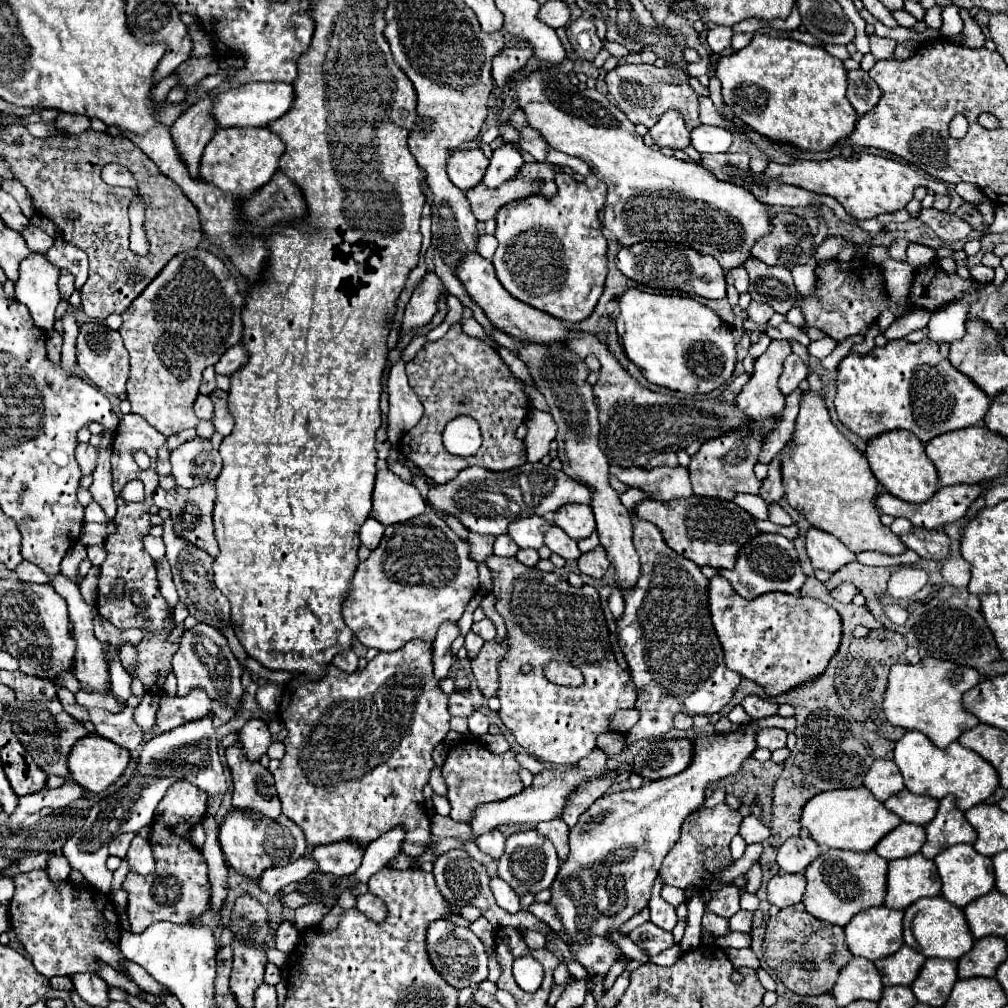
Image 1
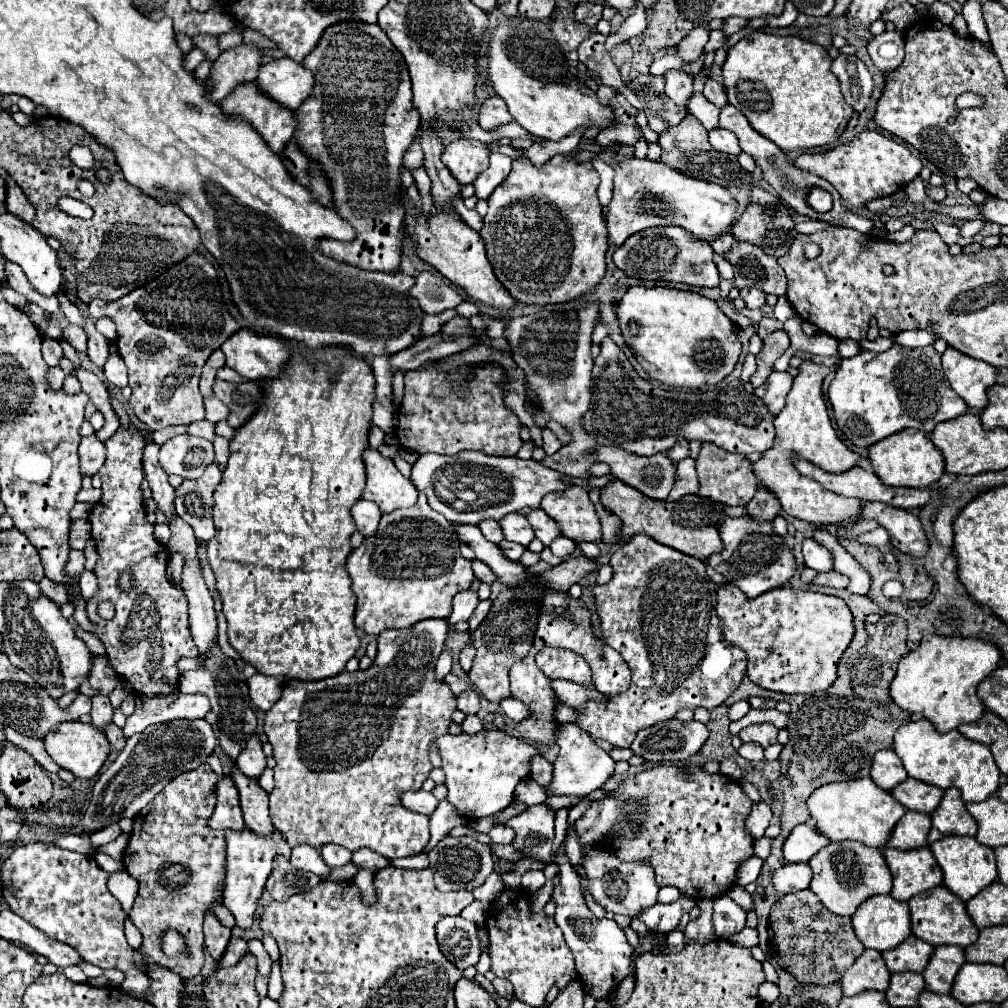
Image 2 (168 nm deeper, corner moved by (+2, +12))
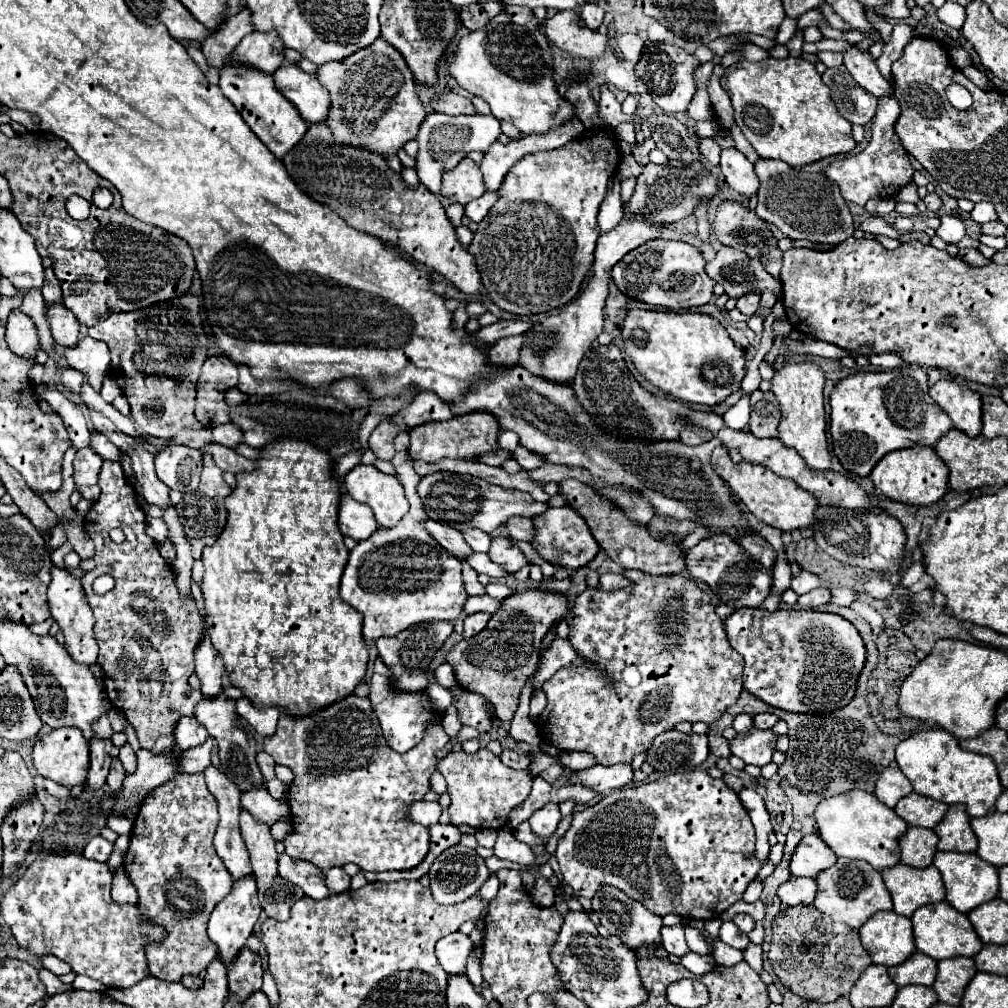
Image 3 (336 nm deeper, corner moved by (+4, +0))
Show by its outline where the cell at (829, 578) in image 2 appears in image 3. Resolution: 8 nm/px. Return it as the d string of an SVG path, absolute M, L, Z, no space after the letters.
M815 588L797 600L797 608L815 608L821 604L827 604L831 600L831 592L827 588Z

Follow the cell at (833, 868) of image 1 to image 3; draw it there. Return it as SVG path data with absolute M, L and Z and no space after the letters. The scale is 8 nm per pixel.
M839 858L831 868L819 872L817 884L819 884L819 892L813 906L819 912L827 914L831 920L843 922L851 928L861 928L873 914L881 910L893 910L891 894L887 892L881 874L867 862Z

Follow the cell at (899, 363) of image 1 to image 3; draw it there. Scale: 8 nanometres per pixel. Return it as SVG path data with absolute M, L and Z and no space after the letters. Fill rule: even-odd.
M919 366L897 368L895 372L855 372L843 378L829 396L831 444L843 468L863 478L869 476L875 464L893 450L917 444L935 446L953 426L949 424L949 416L937 408L927 390L927 374ZM905 378L909 378L913 390L905 384Z

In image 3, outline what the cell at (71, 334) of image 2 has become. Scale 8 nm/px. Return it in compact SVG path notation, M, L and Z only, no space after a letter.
M45 304L45 312L51 324L53 340L59 346L75 346L78 343L80 323L63 304Z

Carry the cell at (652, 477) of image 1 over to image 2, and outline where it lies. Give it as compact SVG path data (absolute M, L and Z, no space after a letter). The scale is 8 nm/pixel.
M597 446L597 460L607 462L621 482L655 500L667 500L675 482L675 464L665 454L639 456L623 448Z

